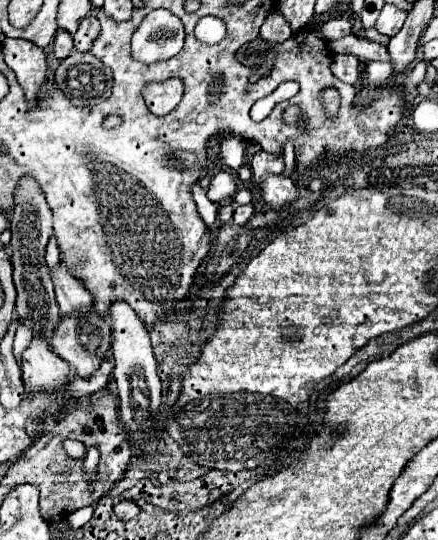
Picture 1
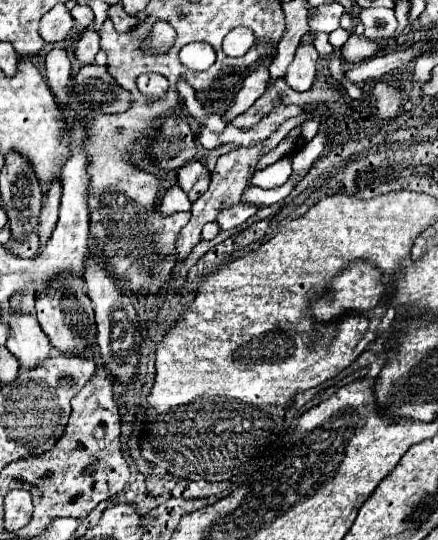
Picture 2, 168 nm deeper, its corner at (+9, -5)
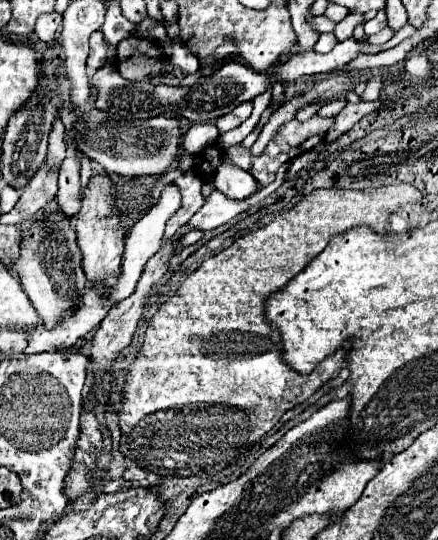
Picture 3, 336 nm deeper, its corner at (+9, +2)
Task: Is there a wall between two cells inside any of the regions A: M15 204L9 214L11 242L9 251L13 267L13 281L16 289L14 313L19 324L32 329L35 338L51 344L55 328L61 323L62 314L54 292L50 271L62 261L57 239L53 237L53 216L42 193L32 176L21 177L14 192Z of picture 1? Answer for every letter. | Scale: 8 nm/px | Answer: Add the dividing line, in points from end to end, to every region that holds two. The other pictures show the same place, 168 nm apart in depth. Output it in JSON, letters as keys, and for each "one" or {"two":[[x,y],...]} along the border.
{"A":{"two":[[52,236],[46,244],[44,254],[44,260],[51,269]]}}

